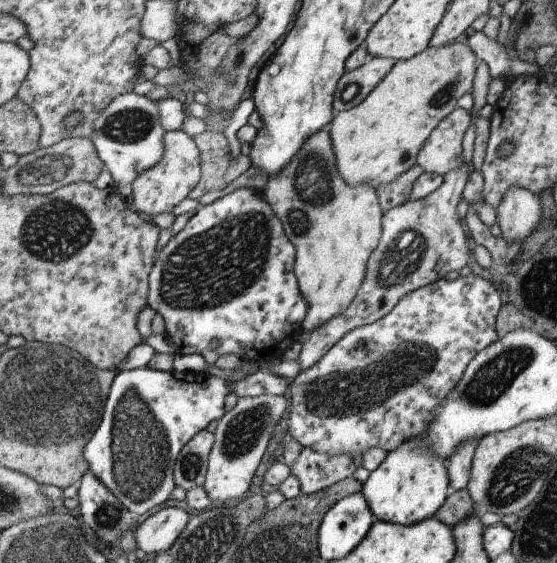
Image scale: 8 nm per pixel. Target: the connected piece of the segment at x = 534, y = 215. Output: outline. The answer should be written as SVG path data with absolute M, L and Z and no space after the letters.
M508 186L495 210L500 238L508 245L524 240L540 224L540 198L522 186Z

